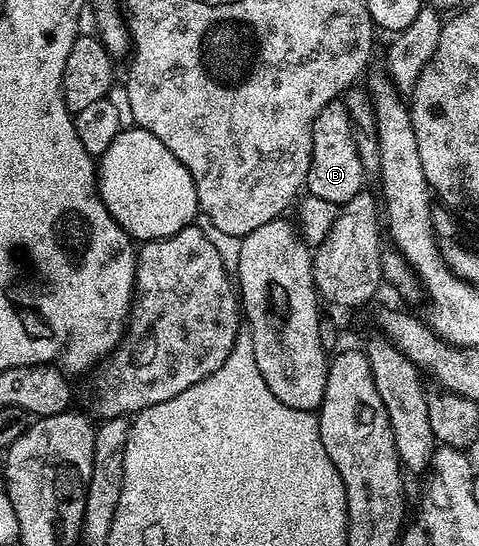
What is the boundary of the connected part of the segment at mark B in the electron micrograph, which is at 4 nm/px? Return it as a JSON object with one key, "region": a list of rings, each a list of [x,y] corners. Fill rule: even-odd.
{"region":[[[330,102],[318,113],[312,126],[312,156],[306,184],[307,194],[322,201],[343,205],[364,186],[362,164],[354,145],[351,117],[343,102]]]}

